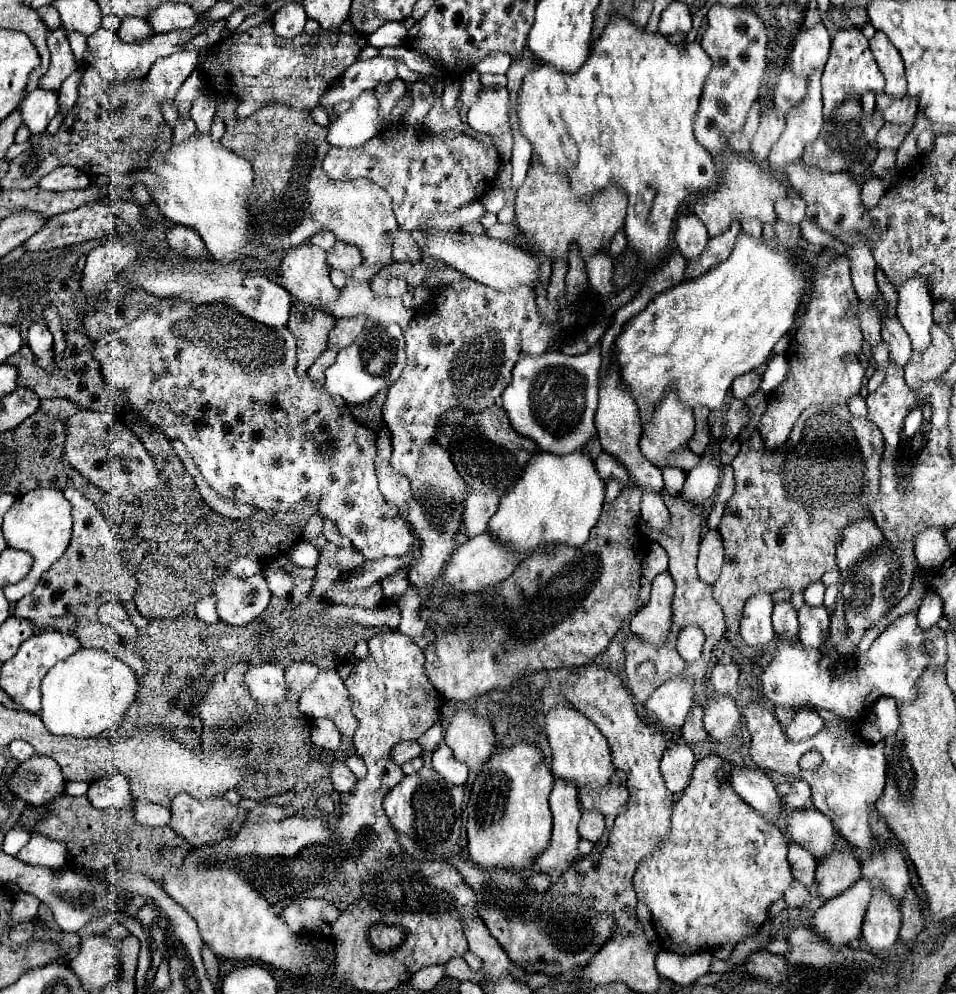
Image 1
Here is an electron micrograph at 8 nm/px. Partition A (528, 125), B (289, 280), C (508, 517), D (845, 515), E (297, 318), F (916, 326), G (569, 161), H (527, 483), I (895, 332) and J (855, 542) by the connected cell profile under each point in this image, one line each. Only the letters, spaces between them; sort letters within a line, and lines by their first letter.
A G
B
C H
D
E
F
I
J

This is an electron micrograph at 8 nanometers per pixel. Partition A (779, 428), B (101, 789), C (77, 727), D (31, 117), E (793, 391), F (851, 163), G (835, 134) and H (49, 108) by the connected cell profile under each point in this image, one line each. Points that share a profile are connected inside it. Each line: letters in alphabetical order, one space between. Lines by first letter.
A E
B
C
D H
F G

